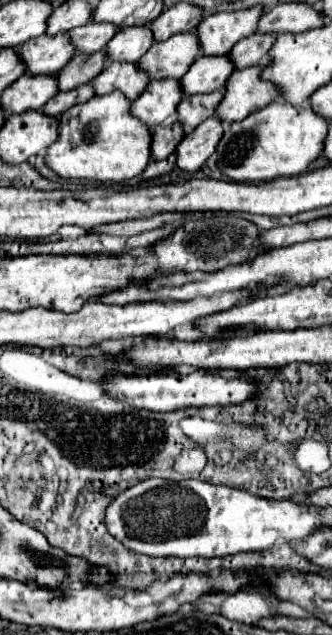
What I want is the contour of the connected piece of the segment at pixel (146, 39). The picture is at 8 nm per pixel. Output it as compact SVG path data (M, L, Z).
M130 26L116 32L116 36L106 46L110 60L126 60L138 62L154 44L154 32L150 26Z

